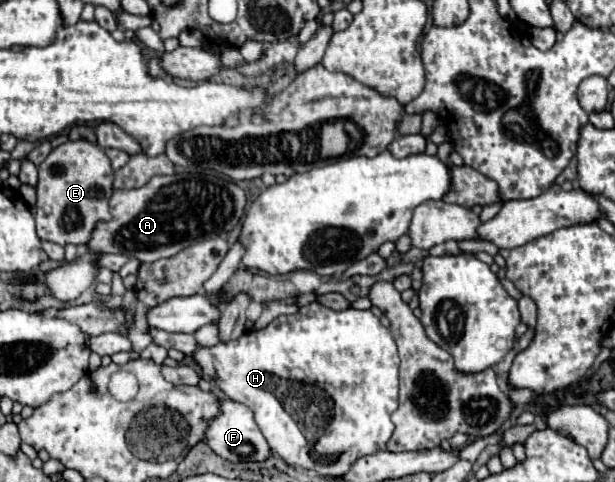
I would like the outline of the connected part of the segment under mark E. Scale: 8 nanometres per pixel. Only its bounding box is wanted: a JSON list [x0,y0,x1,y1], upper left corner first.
[35,141,113,245]

